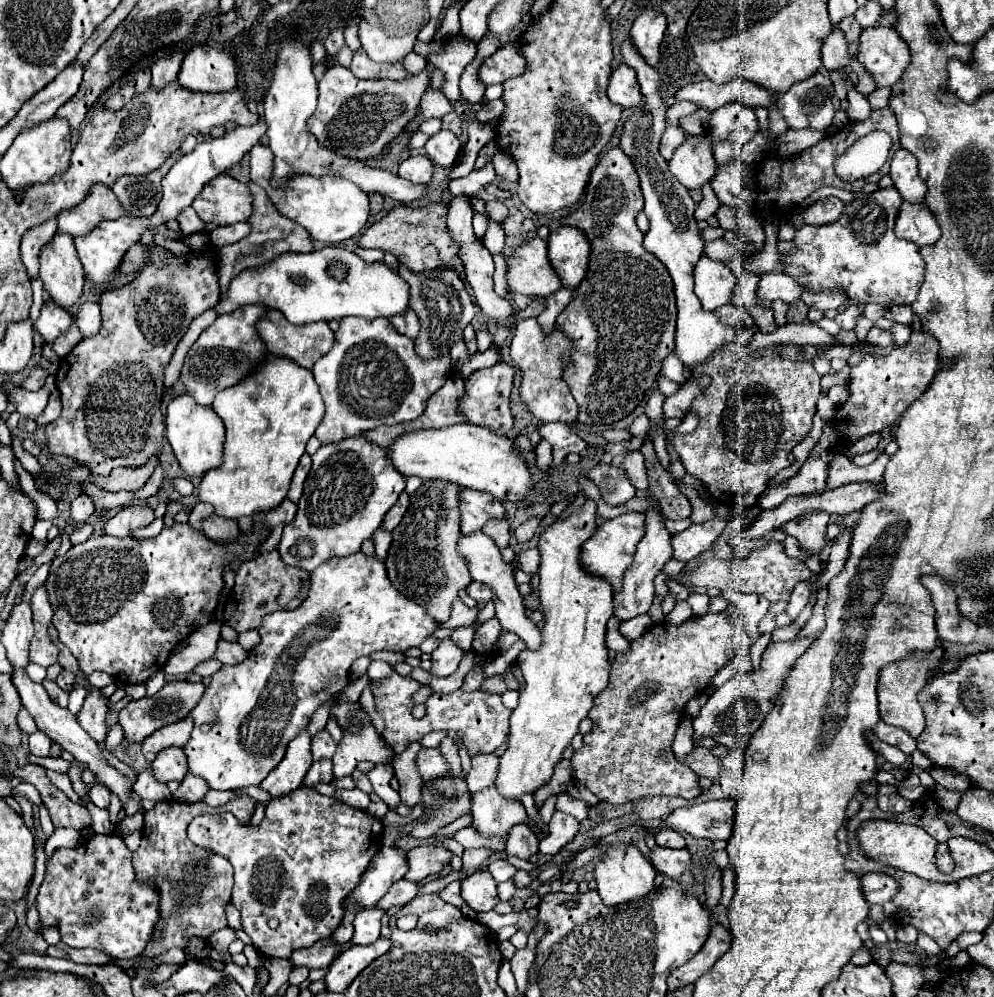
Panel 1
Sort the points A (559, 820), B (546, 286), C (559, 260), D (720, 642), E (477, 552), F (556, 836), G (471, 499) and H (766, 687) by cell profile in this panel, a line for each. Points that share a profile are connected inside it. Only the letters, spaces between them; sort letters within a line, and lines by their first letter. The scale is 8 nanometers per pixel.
A F
B
C
D
E
G
H

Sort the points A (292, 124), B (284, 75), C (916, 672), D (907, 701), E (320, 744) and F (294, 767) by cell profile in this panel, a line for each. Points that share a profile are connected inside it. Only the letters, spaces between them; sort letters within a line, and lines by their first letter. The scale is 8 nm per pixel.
A B
C D
E
F

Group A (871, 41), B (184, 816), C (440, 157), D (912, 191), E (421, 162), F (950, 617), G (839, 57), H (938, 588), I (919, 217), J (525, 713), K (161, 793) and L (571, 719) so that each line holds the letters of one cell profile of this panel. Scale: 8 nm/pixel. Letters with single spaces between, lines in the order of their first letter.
A
B
C
D
E
F H
G
I
J L
K

